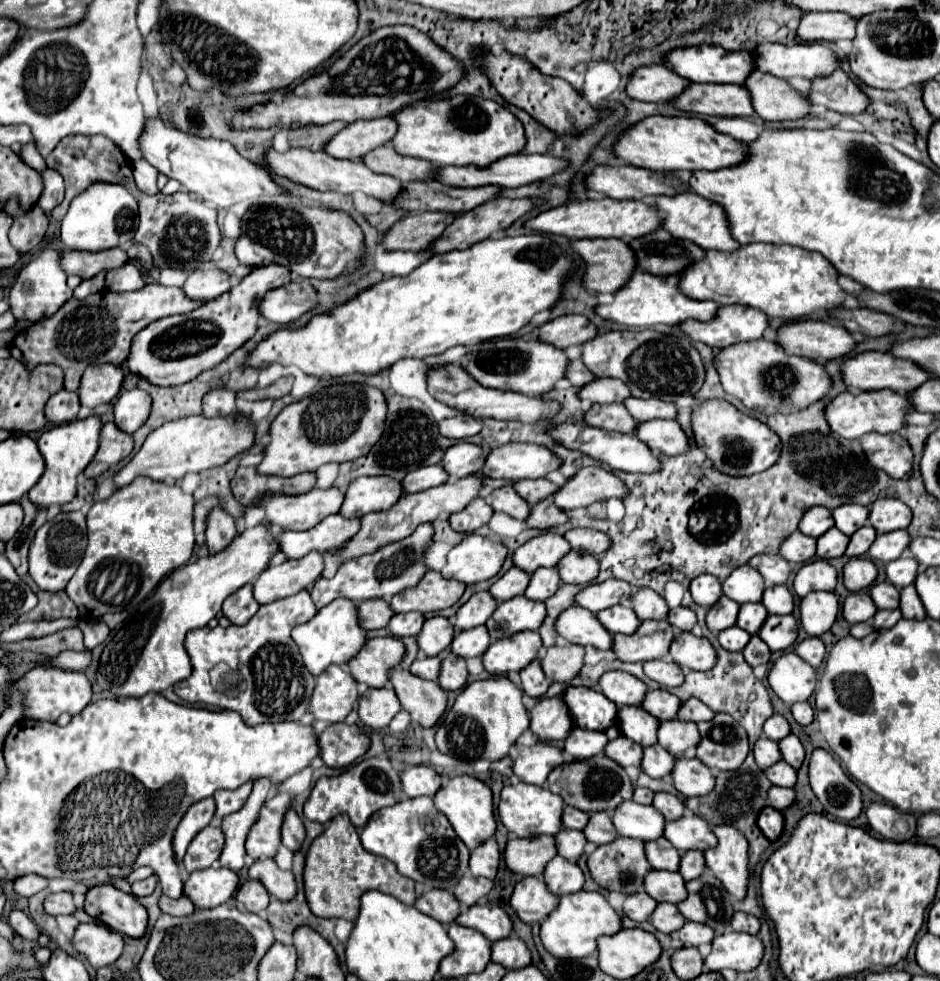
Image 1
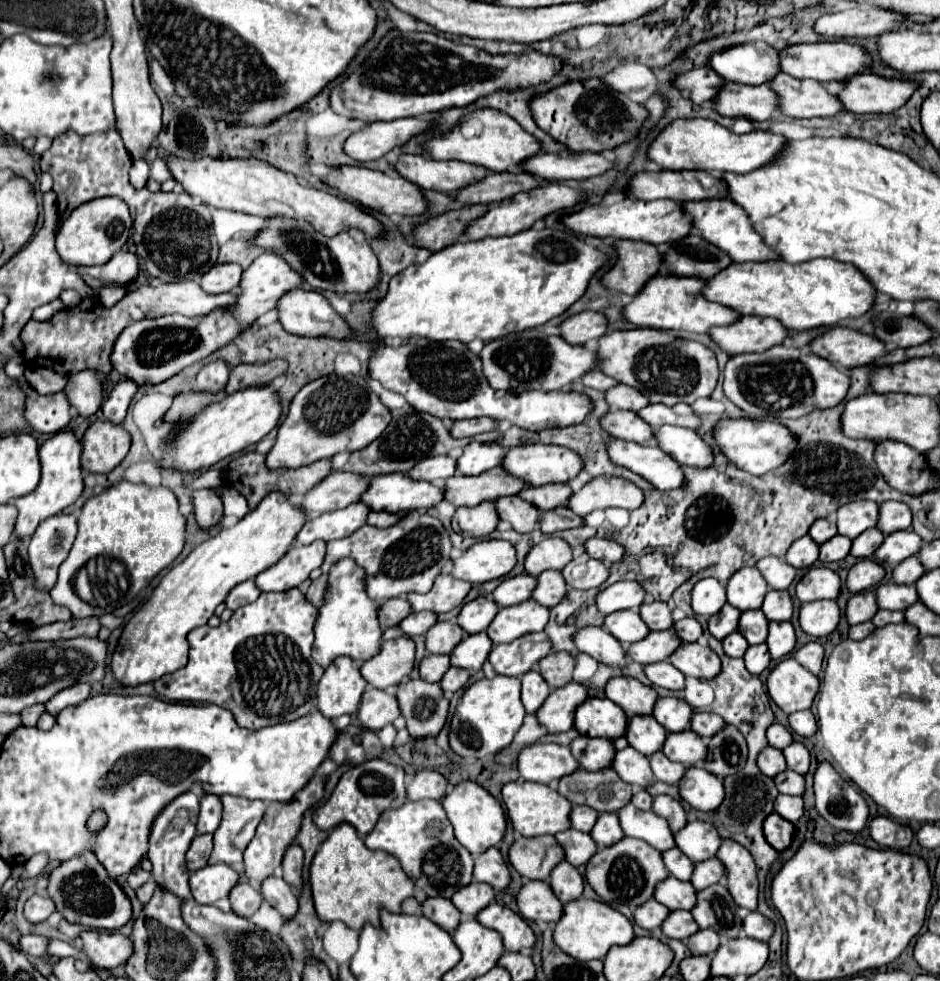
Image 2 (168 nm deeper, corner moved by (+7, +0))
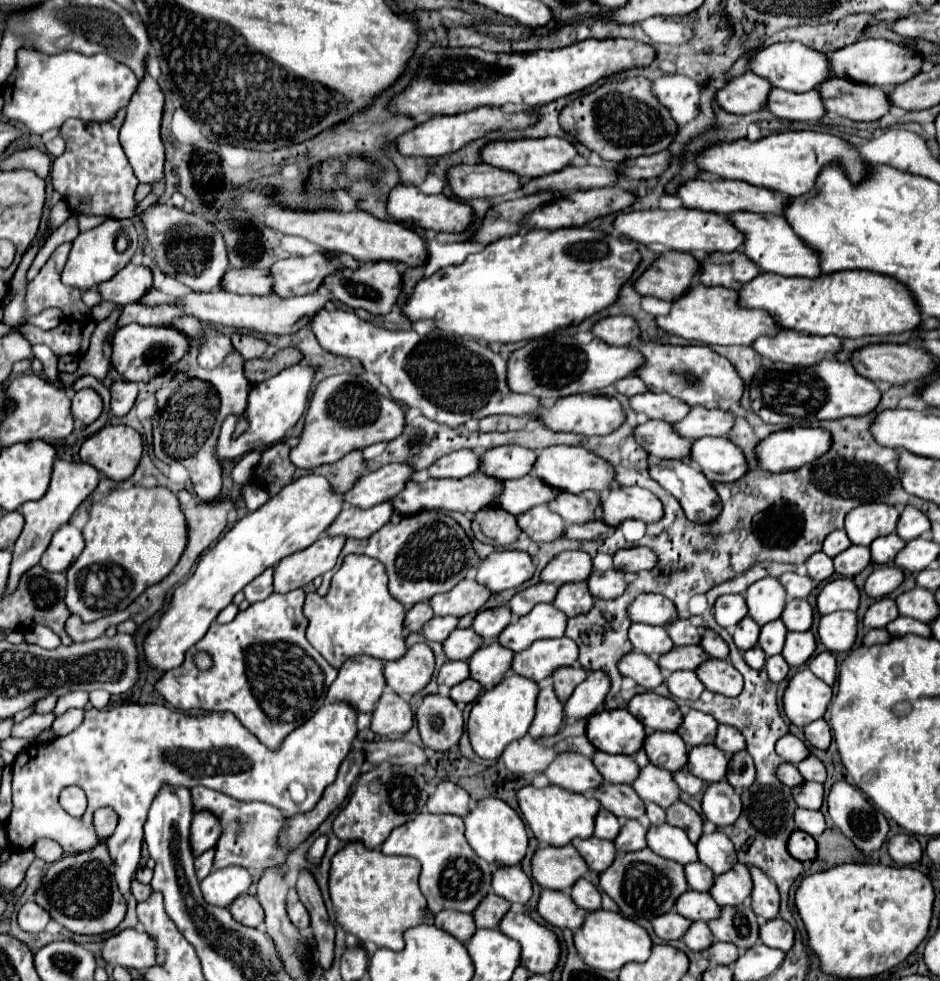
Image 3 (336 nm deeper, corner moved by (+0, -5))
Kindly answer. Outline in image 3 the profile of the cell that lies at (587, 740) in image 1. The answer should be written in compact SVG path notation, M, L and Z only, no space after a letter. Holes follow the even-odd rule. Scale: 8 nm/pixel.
M596 750L592 762L596 764L602 778L612 784L632 784L632 778L636 778L640 770L634 758L626 754L604 754Z

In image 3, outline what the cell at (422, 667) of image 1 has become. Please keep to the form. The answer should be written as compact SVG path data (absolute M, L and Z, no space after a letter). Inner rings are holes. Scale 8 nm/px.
M444 662L444 666L440 668L440 672L438 672L438 684L440 686L448 686L448 688L452 688L452 686L456 686L458 682L462 682L462 680L466 680L470 674L468 674L468 664L466 662Z

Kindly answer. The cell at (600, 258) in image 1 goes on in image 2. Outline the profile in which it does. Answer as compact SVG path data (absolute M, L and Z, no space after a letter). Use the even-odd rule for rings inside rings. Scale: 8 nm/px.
M619 241L619 261L605 275L603 283L615 293L637 295L645 281L661 271L661 253L655 245L643 241Z

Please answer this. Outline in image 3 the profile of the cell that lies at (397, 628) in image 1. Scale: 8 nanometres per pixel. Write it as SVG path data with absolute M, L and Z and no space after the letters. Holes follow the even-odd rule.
M434 616L432 620L428 620L422 628L422 636L426 640L434 640L434 642L444 642L448 638L448 634L456 628L458 618L452 616Z

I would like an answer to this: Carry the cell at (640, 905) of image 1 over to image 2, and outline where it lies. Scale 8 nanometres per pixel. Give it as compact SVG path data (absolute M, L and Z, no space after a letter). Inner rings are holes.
M651 899L645 905L637 907L635 923L639 927L643 927L643 929L655 929L655 927L661 927L661 923L665 921L667 915L669 915L669 909L665 909L665 905L661 905L655 899Z

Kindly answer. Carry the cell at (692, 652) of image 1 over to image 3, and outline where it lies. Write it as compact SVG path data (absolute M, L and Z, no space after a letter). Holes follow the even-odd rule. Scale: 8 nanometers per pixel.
M708 658L708 662L702 662L696 670L698 680L710 690L724 696L736 696L742 690L742 676L740 672L730 666L726 660Z

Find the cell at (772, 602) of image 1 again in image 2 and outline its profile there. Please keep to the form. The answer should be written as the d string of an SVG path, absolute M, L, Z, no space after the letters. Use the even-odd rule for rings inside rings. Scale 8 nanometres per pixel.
M769 591L761 609L769 621L789 621L793 617L793 601L789 591Z

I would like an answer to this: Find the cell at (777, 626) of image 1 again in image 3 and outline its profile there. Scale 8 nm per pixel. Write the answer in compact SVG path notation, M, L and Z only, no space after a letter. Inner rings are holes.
M788 632L782 648L782 656L790 666L802 666L808 662L814 650L816 650L816 642L812 632Z

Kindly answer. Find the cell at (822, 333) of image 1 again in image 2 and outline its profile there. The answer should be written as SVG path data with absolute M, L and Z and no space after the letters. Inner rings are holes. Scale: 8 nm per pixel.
M833 327L825 335L817 337L811 343L811 351L843 367L845 371L853 367L873 365L877 359L889 353L887 345L877 337L843 327Z

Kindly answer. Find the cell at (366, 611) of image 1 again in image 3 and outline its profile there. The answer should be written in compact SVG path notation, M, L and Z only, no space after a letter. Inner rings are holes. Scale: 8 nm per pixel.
M428 602L414 604L412 608L406 610L404 630L406 630L406 632L420 632L420 628L424 626L424 622L428 622L432 616L434 616L434 612L432 612L432 608L428 606Z

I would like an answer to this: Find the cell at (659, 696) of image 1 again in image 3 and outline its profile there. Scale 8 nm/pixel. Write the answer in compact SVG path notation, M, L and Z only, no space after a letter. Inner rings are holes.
M688 710L682 716L682 724L678 726L676 734L686 742L686 746L700 746L700 744L712 744L716 734L718 722L704 712Z

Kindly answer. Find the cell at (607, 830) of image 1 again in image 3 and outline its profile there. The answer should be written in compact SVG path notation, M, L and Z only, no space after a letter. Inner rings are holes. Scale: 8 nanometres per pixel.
M626 820L614 838L614 846L618 852L632 852L632 850L642 850L646 846L644 842L646 828L640 826L636 820Z

